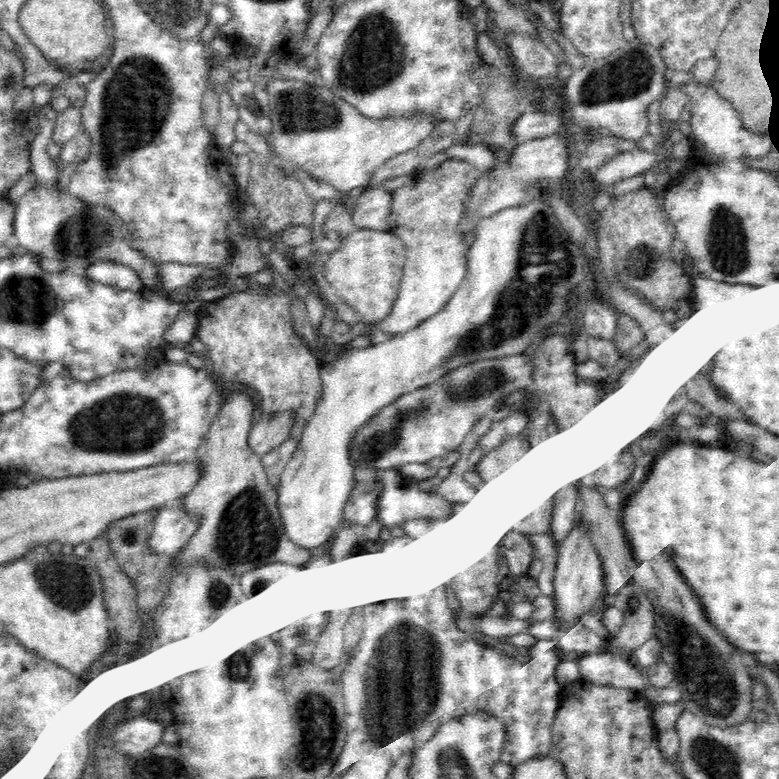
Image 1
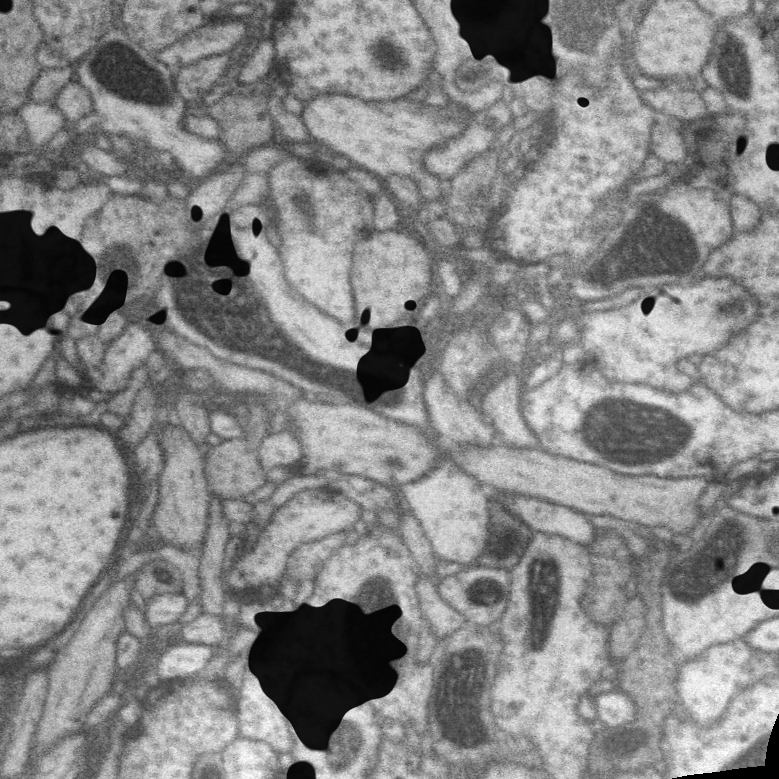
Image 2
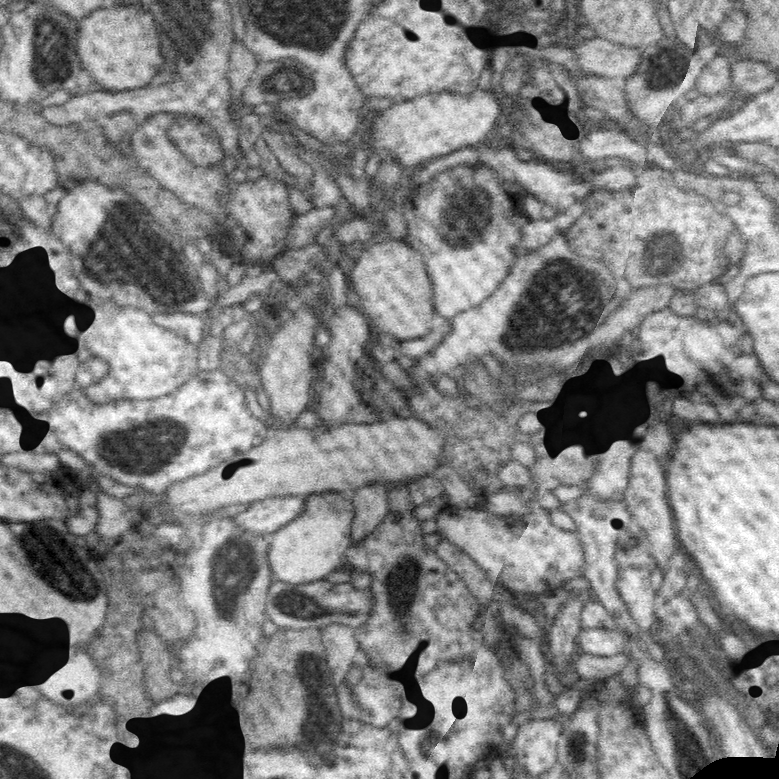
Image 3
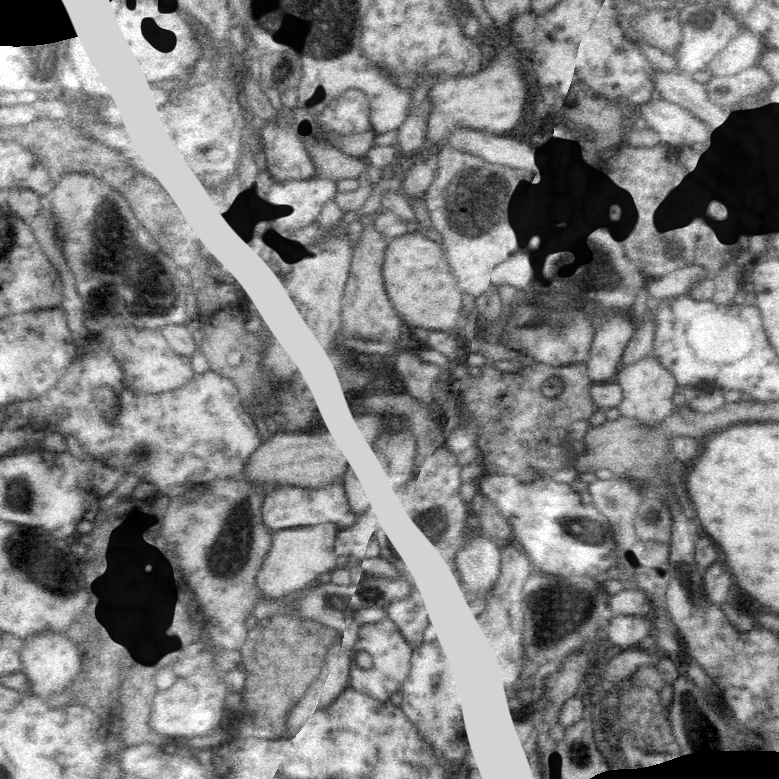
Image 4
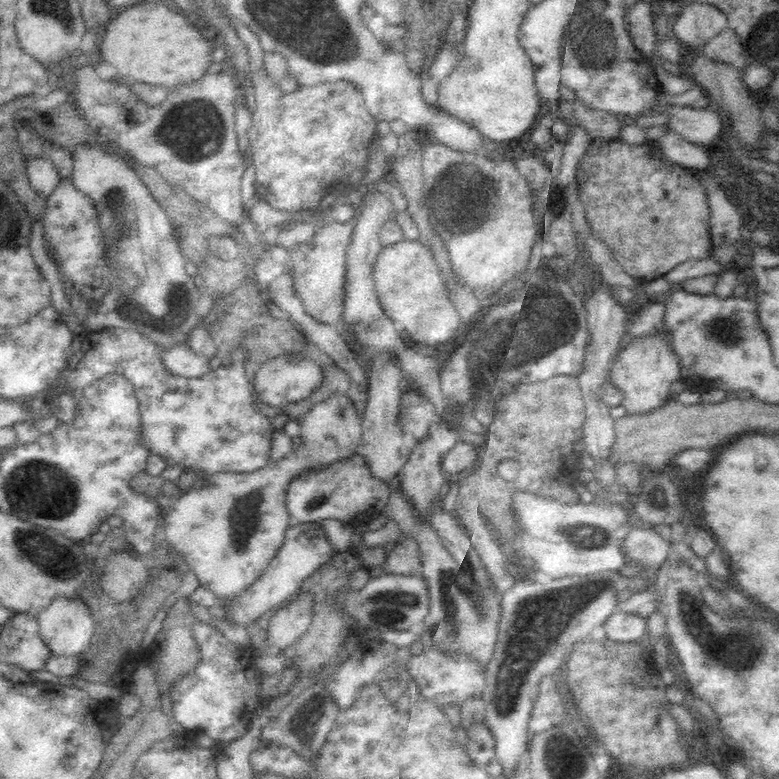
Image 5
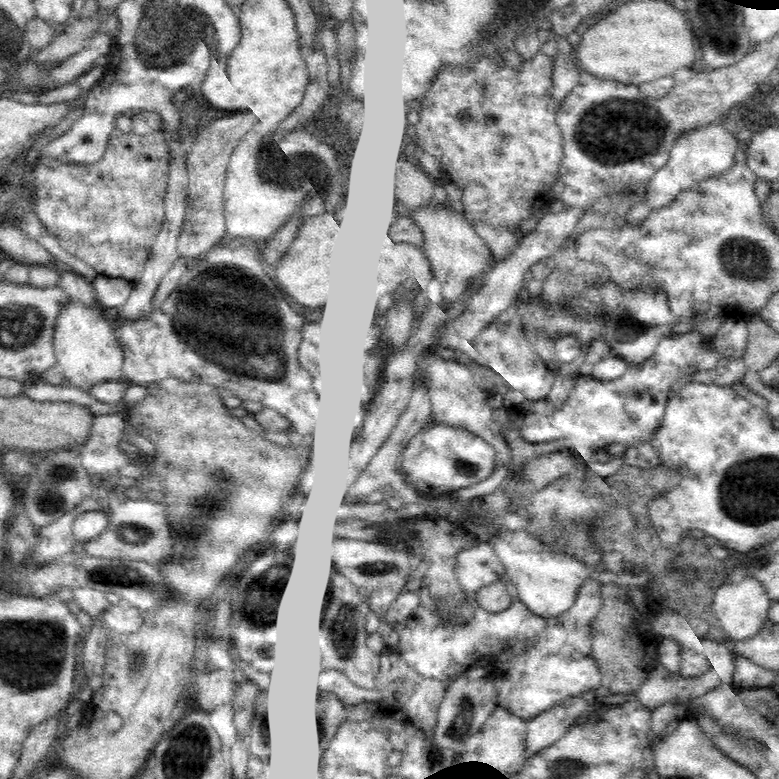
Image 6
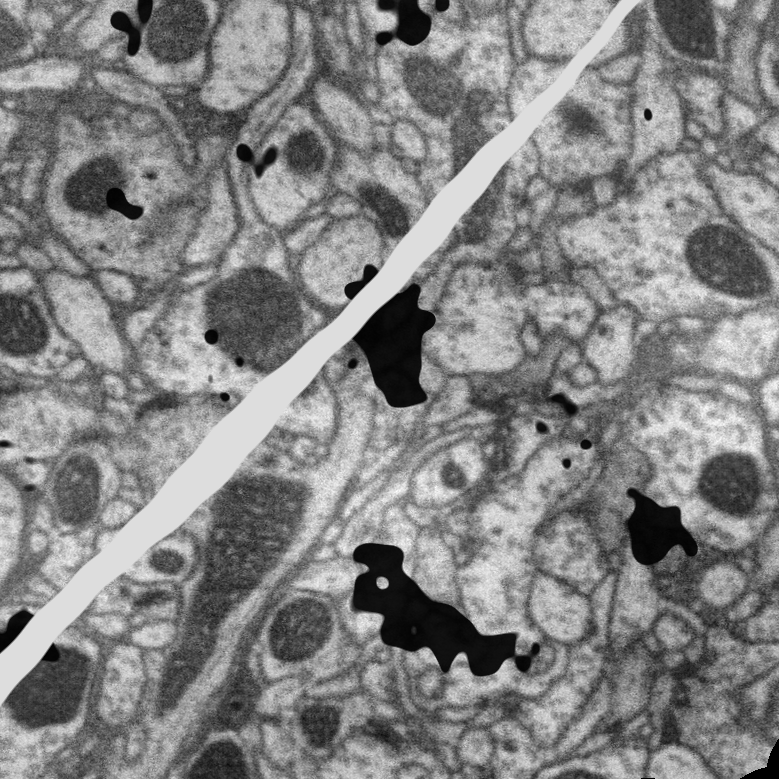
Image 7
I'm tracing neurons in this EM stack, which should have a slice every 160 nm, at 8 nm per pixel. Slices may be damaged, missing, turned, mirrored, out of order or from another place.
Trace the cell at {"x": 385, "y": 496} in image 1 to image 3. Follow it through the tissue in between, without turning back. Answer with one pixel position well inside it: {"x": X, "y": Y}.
{"x": 537, "y": 558}

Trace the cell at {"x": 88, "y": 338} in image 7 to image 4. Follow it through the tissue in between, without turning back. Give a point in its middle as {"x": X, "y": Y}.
{"x": 649, "y": 388}

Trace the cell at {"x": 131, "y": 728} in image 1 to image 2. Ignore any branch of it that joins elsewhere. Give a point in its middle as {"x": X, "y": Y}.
{"x": 613, "y": 708}

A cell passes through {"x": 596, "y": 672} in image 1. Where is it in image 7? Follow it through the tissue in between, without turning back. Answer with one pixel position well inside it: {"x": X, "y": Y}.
{"x": 154, "y": 633}

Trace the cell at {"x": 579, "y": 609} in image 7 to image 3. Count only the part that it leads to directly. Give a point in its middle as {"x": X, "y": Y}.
{"x": 309, "y": 549}

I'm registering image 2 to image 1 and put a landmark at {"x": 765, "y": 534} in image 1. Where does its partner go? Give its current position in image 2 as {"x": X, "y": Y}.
{"x": 37, "y": 522}

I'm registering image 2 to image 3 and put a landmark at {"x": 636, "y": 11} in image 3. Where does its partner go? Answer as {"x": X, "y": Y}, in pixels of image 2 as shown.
{"x": 138, "y": 0}

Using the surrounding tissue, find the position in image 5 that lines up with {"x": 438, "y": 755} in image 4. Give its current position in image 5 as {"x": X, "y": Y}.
{"x": 452, "y": 746}

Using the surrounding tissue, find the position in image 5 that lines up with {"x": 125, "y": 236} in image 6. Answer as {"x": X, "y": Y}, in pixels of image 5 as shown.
{"x": 630, "y": 237}

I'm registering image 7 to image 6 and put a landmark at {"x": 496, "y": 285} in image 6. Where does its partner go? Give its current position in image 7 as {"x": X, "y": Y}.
{"x": 480, "y": 284}

